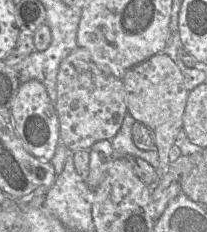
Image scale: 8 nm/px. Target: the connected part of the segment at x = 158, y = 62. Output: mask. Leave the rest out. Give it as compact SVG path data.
M165 53L156 54L142 63L130 68L122 79L125 88L126 107L135 121L149 127L154 133L154 144L158 153L156 168L157 182L167 172L170 163L170 150L177 133L183 129L189 91L176 63Z

